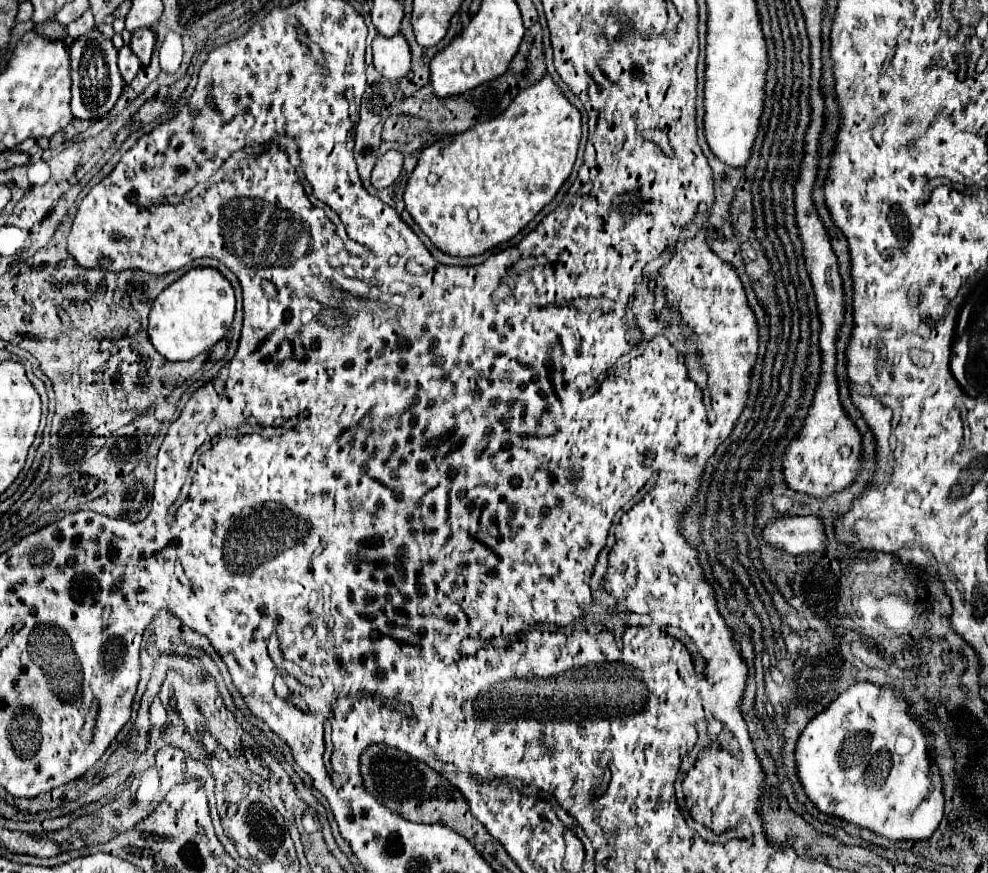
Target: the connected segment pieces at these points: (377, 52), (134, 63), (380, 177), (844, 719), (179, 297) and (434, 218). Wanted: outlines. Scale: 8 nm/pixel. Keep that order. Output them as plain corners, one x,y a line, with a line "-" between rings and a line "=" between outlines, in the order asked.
402,33
394,37
378,35
372,43
374,67
390,81
400,81
410,69
410,47
=
124,45
118,51
118,67
120,67
120,73
122,73
122,77
124,77
126,83
130,83
136,77
136,73
140,71
140,67
142,67
140,59
132,53
130,45
=
386,151
384,155
378,157
370,175
370,183
374,189
384,189
392,185
400,177
400,173
402,173
402,153
=
856,683
840,693
804,727
796,741
794,761
798,781
806,797
826,815
840,817
842,821
870,829
892,841
930,839
942,821
942,777
928,757
928,739
912,719
904,695
894,695
888,687
=
194,267
178,281
168,285
152,303
148,337
154,349
168,361
190,361
216,345
234,319
234,289
214,267
=
544,75
536,85
522,89
500,117
474,125
474,129
458,133
456,137
444,137
444,141
436,141
436,145
428,145
428,149
420,153
406,183
406,209
442,253
452,257
480,255
512,239
554,199
574,167
580,133
578,109
560,93
550,75

